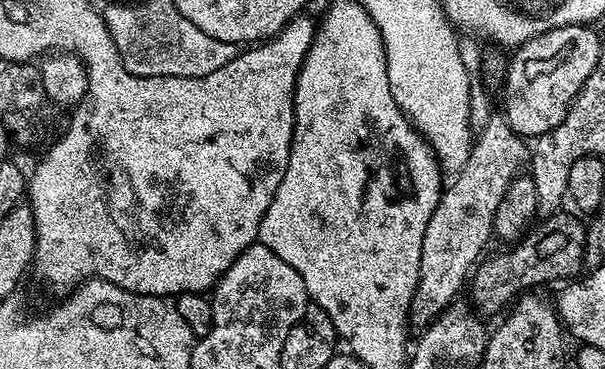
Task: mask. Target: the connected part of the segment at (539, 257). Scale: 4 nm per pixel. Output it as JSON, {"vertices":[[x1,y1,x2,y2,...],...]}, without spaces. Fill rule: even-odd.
{"vertices":[[549,214,541,227,533,226,526,238,513,246,517,247,509,255,485,258,475,268,476,284,472,287,472,299,480,306,481,316,492,315,500,310,503,312,525,289,536,289,539,283,552,283,555,279,568,281,577,276,574,274,579,270,581,272,584,264,585,224,560,214]]}

